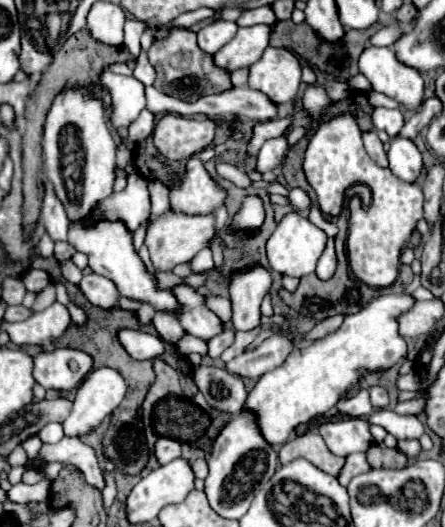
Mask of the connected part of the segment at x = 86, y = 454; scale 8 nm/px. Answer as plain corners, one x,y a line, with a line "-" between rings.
63,437
55,445
43,445
39,459
51,461
51,463
59,461
65,465
71,463
83,471
85,481
89,485
95,485
97,489
105,487
101,467
99,467
99,457
87,443
83,443
81,437

